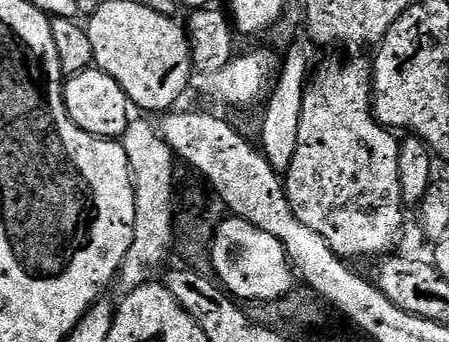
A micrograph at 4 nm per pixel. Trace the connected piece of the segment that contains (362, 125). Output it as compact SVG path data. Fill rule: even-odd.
M353 59L350 63L341 63L338 67L331 67L318 77L317 81L306 90L305 100L302 105L302 120L299 121L299 139L295 150L294 159L290 163L288 171L284 172L283 182L285 192L291 201L291 209L295 209L295 217L307 225L307 229L315 229L327 245L346 261L361 259L364 255L377 255L380 251L389 251L397 243L401 235L401 226L405 223L406 208L401 202L401 182L399 181L399 155L401 145L396 135L390 128L383 126L373 118L373 68L368 62L361 59Z

